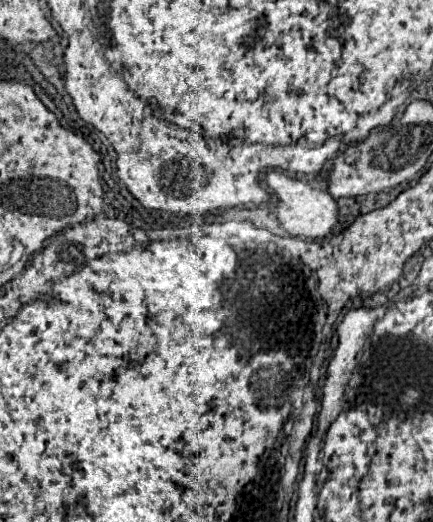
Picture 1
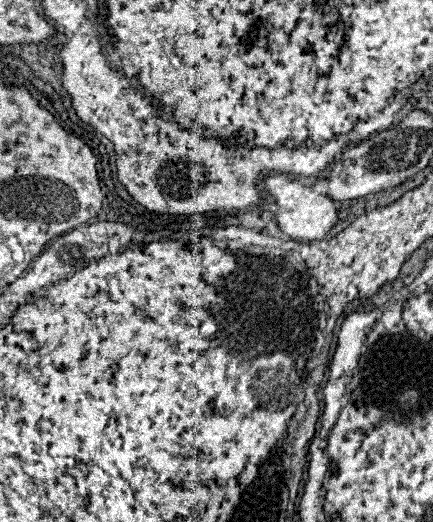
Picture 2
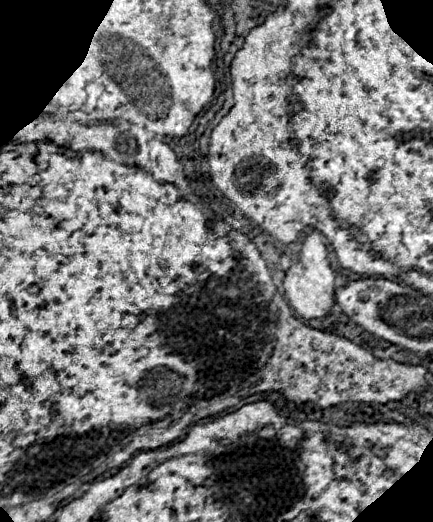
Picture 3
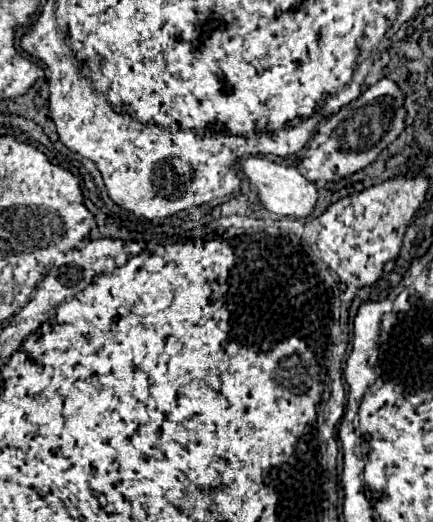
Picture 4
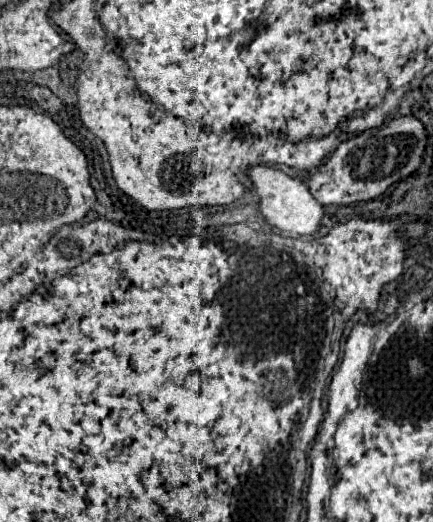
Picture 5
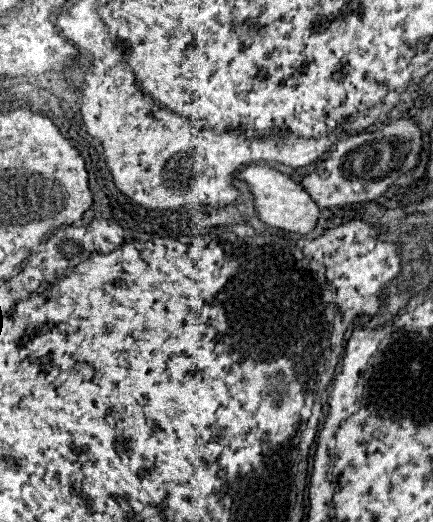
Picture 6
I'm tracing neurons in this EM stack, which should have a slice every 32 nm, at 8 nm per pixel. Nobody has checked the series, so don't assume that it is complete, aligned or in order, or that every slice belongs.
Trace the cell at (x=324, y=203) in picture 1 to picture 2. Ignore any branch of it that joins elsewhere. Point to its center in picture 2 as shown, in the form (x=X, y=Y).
(x=308, y=216)

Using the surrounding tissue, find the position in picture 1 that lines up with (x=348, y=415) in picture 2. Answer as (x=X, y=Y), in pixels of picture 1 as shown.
(x=348, y=414)

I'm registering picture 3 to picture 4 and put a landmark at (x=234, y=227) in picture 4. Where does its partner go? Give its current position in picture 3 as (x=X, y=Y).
(x=248, y=259)

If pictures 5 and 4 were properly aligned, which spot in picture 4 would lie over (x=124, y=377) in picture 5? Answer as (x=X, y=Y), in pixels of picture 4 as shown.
(x=143, y=391)

